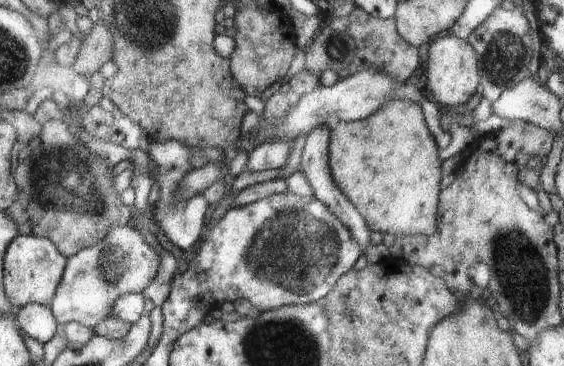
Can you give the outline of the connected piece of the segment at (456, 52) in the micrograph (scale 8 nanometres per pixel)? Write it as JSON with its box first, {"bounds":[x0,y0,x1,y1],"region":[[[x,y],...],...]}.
{"bounds":[423,35,480,108],"region":[[[455,35],[439,37],[423,50],[424,66],[428,77],[426,89],[446,108],[464,105],[464,102],[476,92],[478,88],[478,72],[480,71],[480,58],[476,50],[467,40],[461,40]]]}

